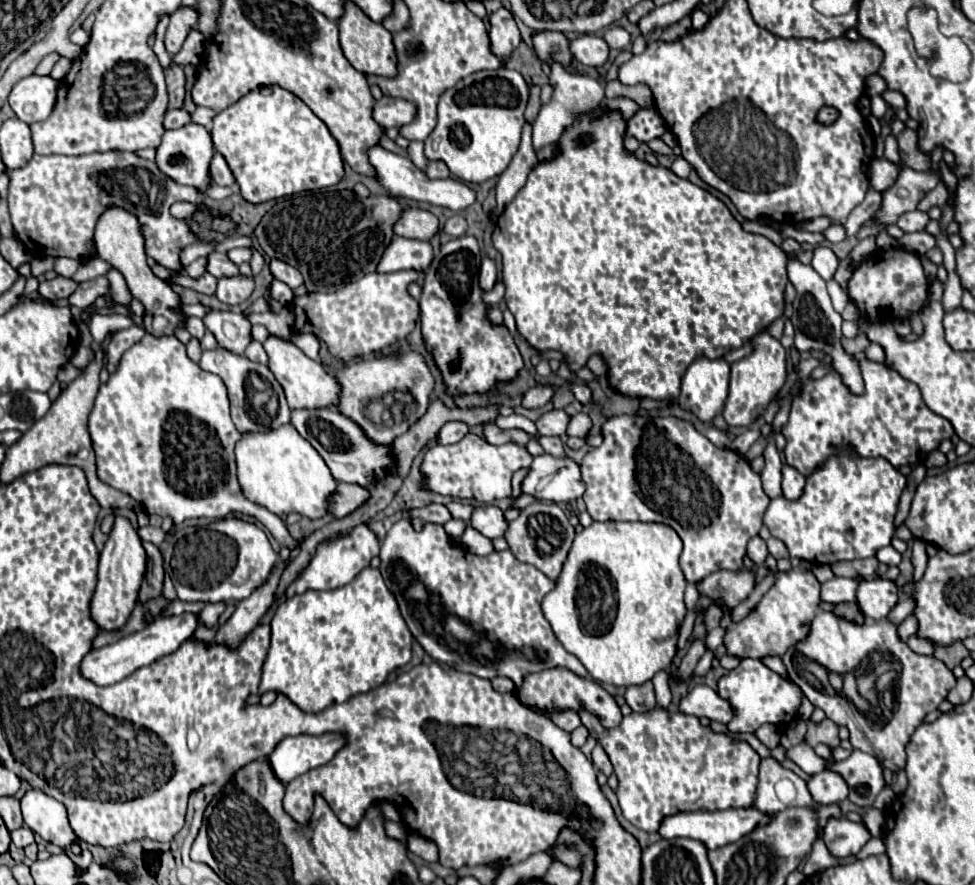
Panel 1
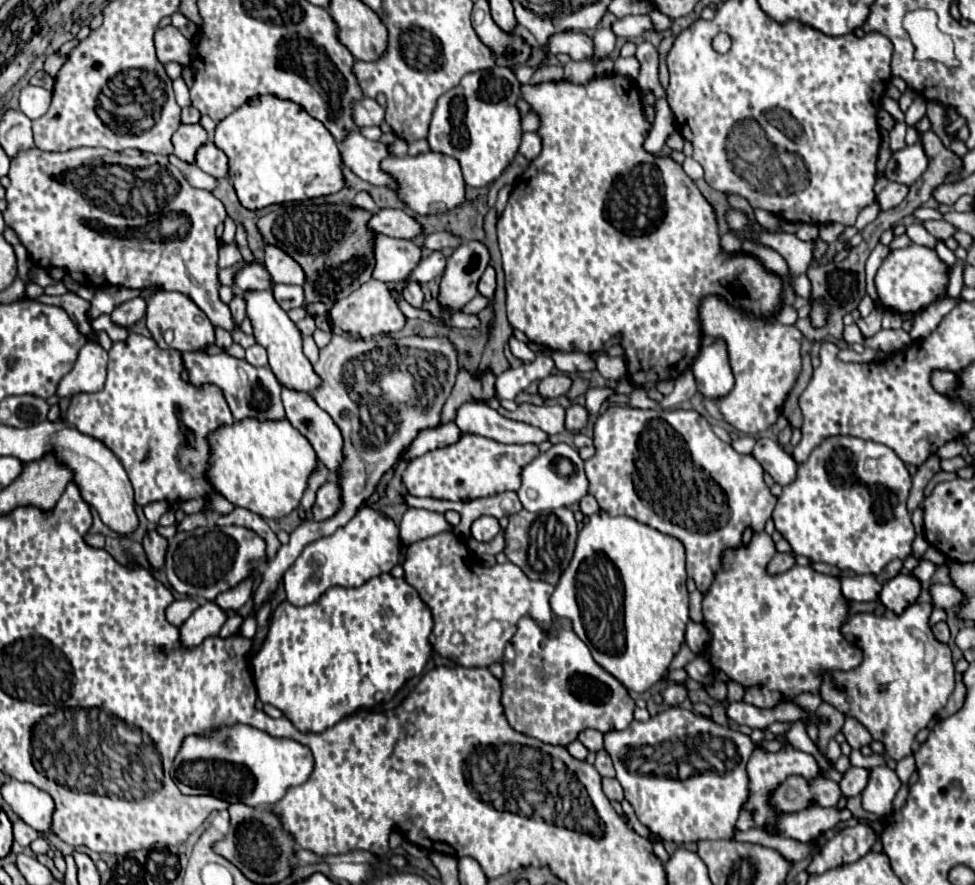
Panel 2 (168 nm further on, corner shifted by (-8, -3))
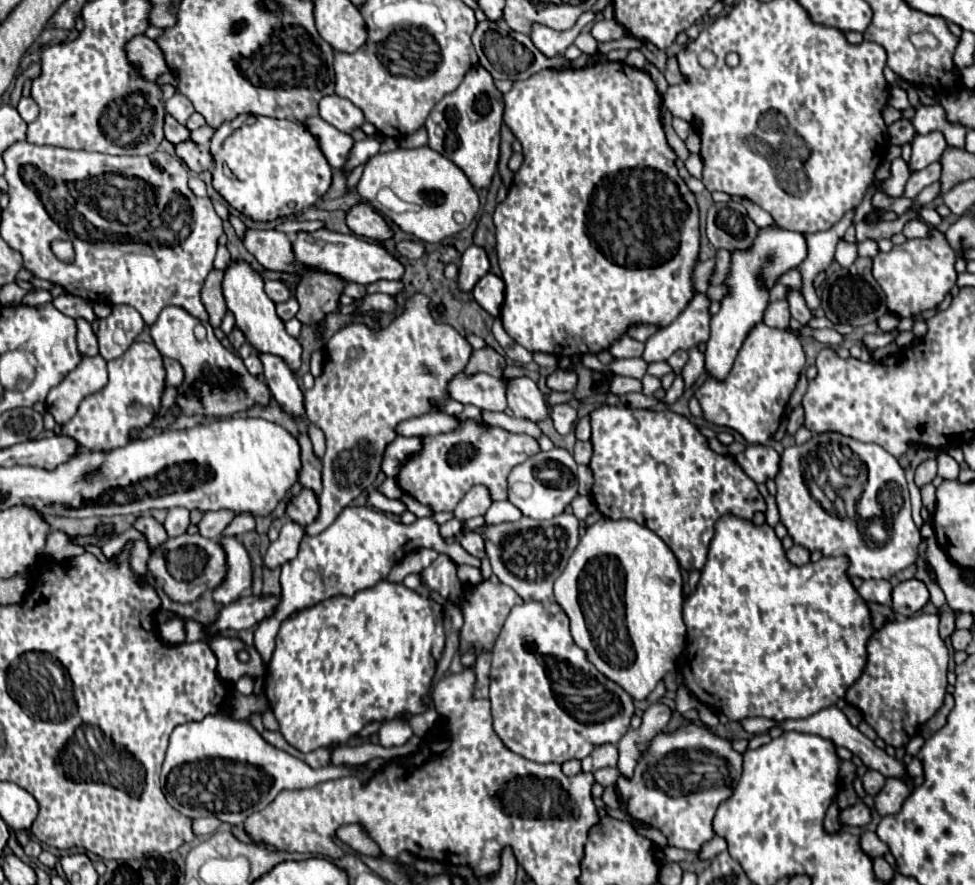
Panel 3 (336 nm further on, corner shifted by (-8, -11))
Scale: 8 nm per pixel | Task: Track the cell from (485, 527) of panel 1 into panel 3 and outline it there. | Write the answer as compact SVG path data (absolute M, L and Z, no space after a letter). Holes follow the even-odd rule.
M471 531L471 533L463 535L463 537L459 539L459 543L461 543L461 547L463 547L469 555L479 557L479 559L485 557L485 555L483 555L483 539L479 539L479 533L477 533L477 531Z

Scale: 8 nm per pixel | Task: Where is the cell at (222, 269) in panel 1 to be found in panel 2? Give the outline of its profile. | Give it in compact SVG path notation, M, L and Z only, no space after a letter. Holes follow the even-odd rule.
M253 263L253 265L243 265L235 277L233 277L233 287L237 291L259 291L259 289L271 289L271 277L265 267Z

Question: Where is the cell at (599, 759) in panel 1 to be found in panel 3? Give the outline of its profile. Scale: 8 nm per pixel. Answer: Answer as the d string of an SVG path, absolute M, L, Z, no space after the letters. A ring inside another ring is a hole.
M605 767L605 769L599 769L593 777L595 777L595 781L597 781L599 785L609 787L609 785L615 785L615 783L617 783L619 773L617 773L617 769L613 769L613 767Z

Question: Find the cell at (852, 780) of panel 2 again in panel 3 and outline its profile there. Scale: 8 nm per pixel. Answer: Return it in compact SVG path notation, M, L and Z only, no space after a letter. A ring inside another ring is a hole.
M871 769L863 775L863 787L869 795L877 795L883 789L883 785L885 785L885 777L879 771Z

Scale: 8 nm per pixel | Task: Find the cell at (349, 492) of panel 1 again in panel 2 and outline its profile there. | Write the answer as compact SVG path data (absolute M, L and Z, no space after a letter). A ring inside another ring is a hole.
M329 479L321 485L321 489L317 491L317 501L311 509L313 519L315 521L325 521L331 519L343 505L343 497L341 497L341 485L337 483L337 479Z

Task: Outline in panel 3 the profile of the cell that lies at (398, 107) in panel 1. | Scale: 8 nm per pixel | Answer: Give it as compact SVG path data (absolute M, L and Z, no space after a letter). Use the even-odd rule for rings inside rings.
M327 95L319 101L319 117L345 133L351 133L363 125L363 113L339 95Z

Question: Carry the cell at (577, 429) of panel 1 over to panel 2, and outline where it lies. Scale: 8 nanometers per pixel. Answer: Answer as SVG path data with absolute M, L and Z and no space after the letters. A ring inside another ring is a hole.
M571 405L571 407L567 409L565 427L567 427L567 431L579 433L581 429L587 427L587 419L589 419L589 413L587 413L585 407L581 407L581 405Z

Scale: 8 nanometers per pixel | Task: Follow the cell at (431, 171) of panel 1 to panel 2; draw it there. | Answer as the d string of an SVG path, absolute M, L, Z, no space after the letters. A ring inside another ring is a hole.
M421 153L417 157L387 157L383 161L383 169L391 173L399 181L397 195L419 215L429 215L437 211L447 211L459 205L465 197L465 181L459 169L459 161L443 155L443 153Z

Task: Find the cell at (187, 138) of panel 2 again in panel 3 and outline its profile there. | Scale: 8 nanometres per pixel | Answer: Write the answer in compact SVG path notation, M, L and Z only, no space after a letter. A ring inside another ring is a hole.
M165 113L165 139L171 141L173 145L175 143L181 143L183 139L189 139L189 129L181 123L177 123L169 113Z

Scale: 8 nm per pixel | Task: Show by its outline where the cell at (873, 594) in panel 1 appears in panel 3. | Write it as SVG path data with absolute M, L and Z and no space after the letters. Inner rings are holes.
M909 579L893 589L893 611L901 615L915 615L929 601L929 589L919 579Z

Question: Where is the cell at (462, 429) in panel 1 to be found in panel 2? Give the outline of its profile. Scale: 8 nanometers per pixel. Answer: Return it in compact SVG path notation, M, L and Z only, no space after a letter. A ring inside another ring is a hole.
M445 423L445 425L433 427L433 429L421 431L415 437L415 441L409 445L409 449L405 451L403 459L415 459L419 455L425 455L427 451L453 445L461 439L461 435L463 435L463 431L459 431L459 427L455 423Z

